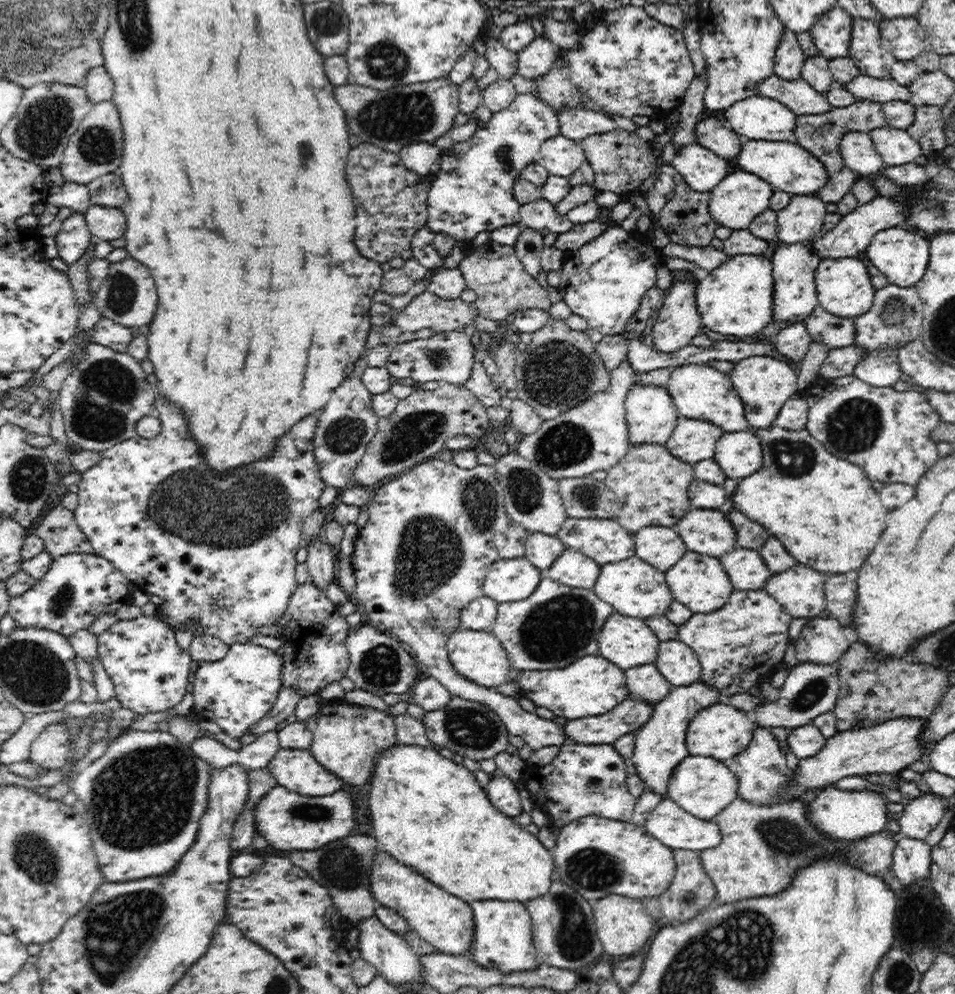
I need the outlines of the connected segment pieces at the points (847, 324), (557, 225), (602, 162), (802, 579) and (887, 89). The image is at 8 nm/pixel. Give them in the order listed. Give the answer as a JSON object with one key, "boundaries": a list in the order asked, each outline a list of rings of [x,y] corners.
{"boundaries":[[[[819,305],[805,318],[805,325],[813,341],[826,344],[828,348],[844,348],[855,344],[855,322],[830,314]]],[[[540,199],[535,202],[521,205],[519,210],[519,224],[523,228],[530,228],[540,232],[554,232],[557,235],[570,232],[575,224],[569,218],[558,215],[554,204],[548,200]]],[[[616,129],[604,134],[593,134],[581,140],[585,158],[595,175],[594,188],[603,192],[614,192],[619,196],[625,195],[638,188],[657,167],[657,159],[652,155],[652,146],[637,132],[632,133]]],[[[797,563],[788,570],[773,574],[764,589],[783,606],[783,609],[793,619],[808,618],[826,612],[825,582],[826,576],[824,576],[824,573]]],[[[859,74],[852,82],[845,84],[844,87],[856,98],[871,100],[872,102],[885,103],[893,100],[909,102],[911,97],[909,87],[898,84],[892,78],[877,79],[868,75]]]]}

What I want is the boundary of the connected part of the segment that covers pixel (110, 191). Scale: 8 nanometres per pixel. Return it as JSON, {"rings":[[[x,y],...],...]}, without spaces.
{"rings":[[[114,173],[96,178],[89,182],[87,188],[92,206],[121,209],[127,202],[127,191],[123,182]]]}

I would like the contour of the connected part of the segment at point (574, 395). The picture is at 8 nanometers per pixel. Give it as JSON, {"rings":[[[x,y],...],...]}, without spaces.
{"rings":[[[552,316],[542,328],[532,333],[526,349],[517,355],[515,376],[517,398],[527,402],[543,420],[560,416],[594,393],[606,390],[611,382],[611,373],[595,352],[595,347],[588,344],[587,334],[572,330],[567,319]]]}

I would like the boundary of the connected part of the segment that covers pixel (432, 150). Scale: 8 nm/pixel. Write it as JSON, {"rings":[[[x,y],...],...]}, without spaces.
{"rings":[[[428,142],[406,144],[399,150],[406,169],[420,175],[441,175],[442,151]]]}

